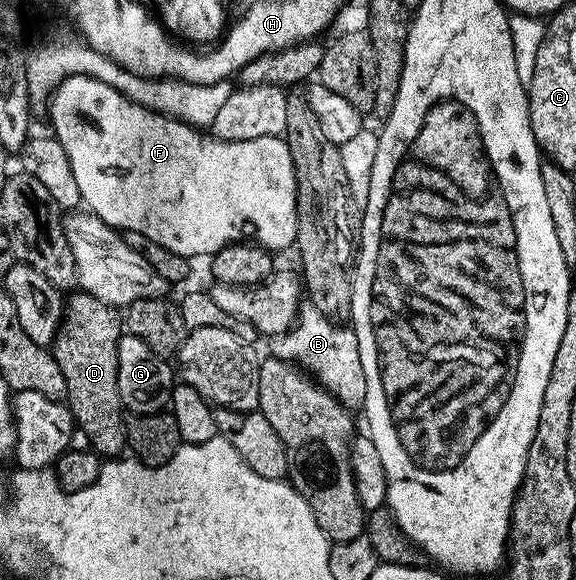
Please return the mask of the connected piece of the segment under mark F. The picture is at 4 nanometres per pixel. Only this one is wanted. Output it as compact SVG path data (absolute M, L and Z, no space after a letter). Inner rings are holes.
M71 75L62 79L49 96L51 103L51 127L54 138L63 146L65 157L69 157L69 165L73 169L73 181L77 181L77 189L82 206L96 215L102 223L108 223L120 233L132 231L149 237L149 241L157 241L157 245L165 245L173 253L181 253L188 257L204 255L210 257L230 243L254 241L258 246L272 253L283 251L295 243L295 232L299 229L297 221L297 181L293 169L293 157L289 157L289 145L286 138L278 135L253 137L253 141L225 141L217 139L210 133L204 133L198 127L190 127L176 119L165 117L156 111L137 105L129 97L125 97L117 89L105 85L105 81L97 81L92 75Z

